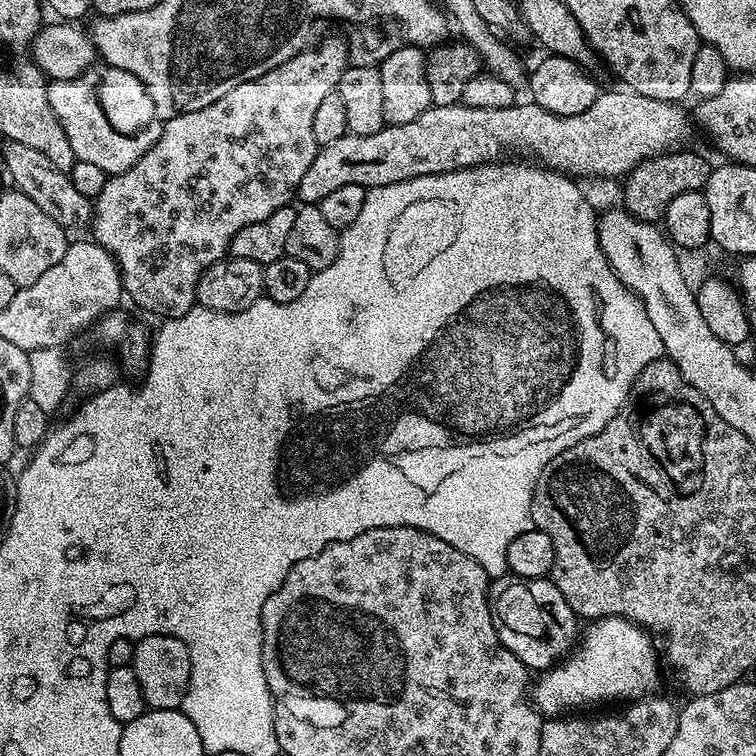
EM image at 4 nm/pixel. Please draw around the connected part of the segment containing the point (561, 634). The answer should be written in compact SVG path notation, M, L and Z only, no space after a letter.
M497 576L488 590L488 605L502 646L506 646L506 650L517 656L529 670L547 670L561 663L571 653L582 632L581 625L576 625L576 611L566 598L562 598L562 590L558 590L548 578Z

